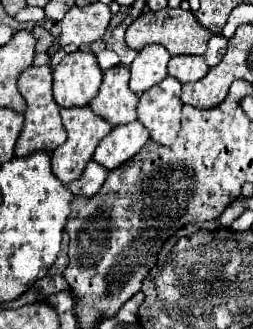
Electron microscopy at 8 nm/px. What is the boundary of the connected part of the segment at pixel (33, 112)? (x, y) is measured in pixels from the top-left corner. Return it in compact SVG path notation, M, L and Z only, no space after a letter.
M50 64L44 66L30 66L18 78L18 90L24 96L28 108L24 112L24 128L16 142L16 156L28 156L36 150L52 152L60 144L66 142L66 130L60 120L60 106L52 98L52 68Z

